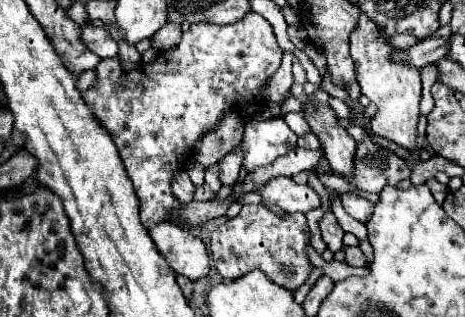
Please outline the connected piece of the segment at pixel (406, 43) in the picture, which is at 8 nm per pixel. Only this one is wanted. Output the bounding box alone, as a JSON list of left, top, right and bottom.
[388,34,419,49]

